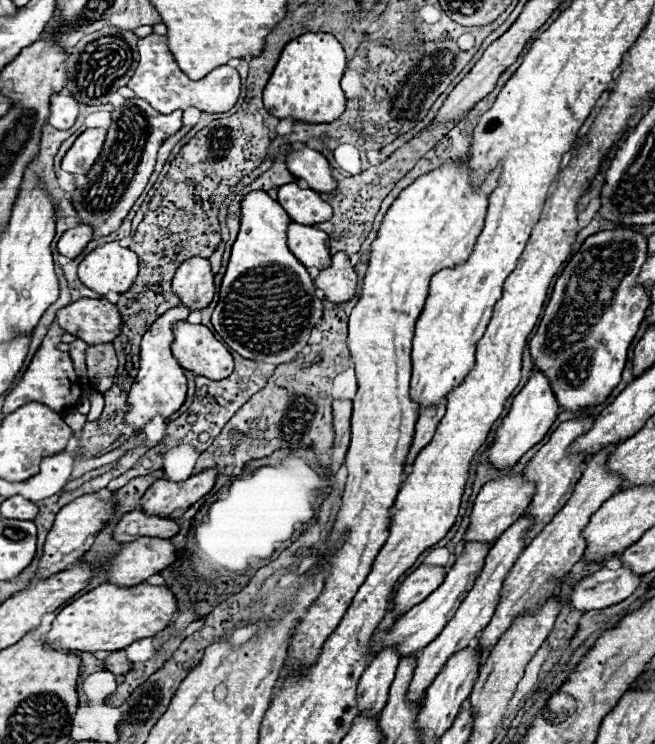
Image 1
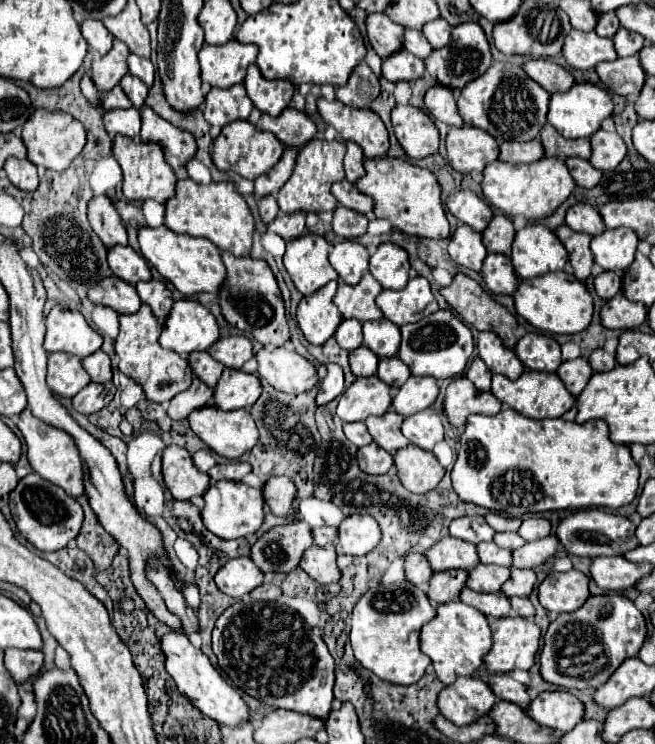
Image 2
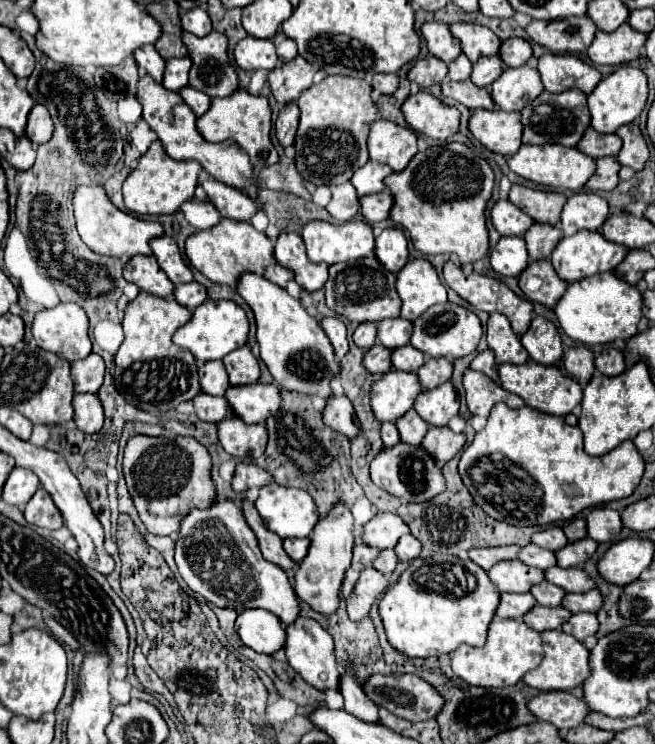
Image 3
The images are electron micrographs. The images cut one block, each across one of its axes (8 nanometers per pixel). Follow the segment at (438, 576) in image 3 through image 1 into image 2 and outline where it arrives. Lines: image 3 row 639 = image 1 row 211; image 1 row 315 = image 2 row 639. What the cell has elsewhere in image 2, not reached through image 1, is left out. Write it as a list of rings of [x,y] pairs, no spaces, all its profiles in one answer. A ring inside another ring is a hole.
[[[408,580],[370,588],[360,596],[352,612],[350,642],[354,656],[366,670],[386,682],[402,686],[414,684],[432,662],[420,650],[420,630],[434,618],[436,608],[430,604],[428,596]]]

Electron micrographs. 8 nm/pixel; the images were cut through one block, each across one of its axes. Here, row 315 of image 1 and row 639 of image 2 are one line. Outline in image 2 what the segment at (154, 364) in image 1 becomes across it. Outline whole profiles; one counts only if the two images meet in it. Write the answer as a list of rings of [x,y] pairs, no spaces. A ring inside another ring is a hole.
[[[170,632],[162,638],[162,650],[166,654],[166,670],[174,678],[180,694],[184,694],[204,716],[216,720],[218,724],[236,728],[244,722],[250,722],[250,708],[236,688],[232,688],[222,674],[210,664],[208,656],[190,644],[184,632]]]

